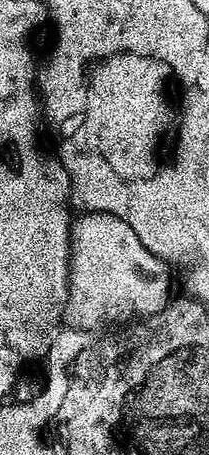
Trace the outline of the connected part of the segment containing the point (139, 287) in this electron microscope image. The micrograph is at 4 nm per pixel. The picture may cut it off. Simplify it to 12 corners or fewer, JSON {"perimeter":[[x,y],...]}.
{"perimeter":[[123,218],[71,224],[67,320],[124,325],[171,303],[170,261]]}

